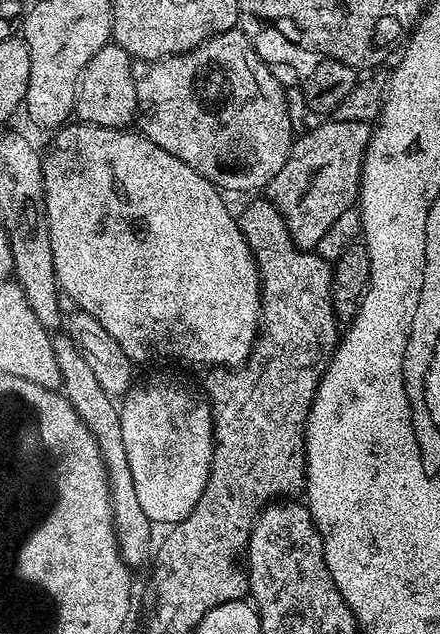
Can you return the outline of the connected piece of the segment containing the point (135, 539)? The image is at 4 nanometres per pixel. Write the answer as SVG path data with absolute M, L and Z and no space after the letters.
M56 334L52 338L53 353L57 357L57 369L61 369L62 394L67 396L81 421L93 433L97 445L101 449L103 464L107 470L107 480L111 490L111 512L115 522L115 540L119 542L119 554L127 562L127 566L138 569L142 563L150 564L153 559L153 543L151 547L151 530L153 524L145 517L145 509L141 509L141 501L137 501L137 485L133 485L133 473L129 469L129 457L125 453L125 441L121 441L121 417L119 407L105 389L101 389L97 377L93 377L93 369L89 369L87 356L83 350L71 340L70 334Z

